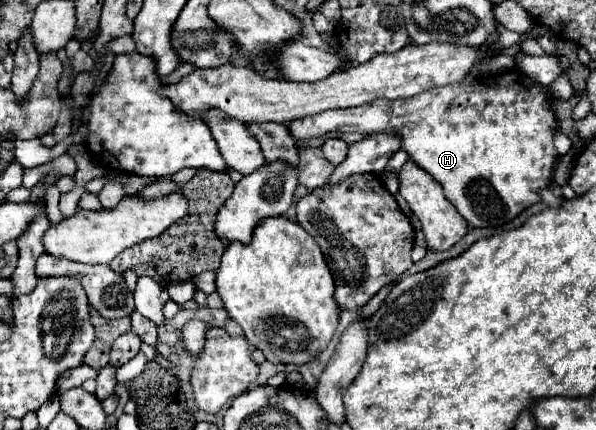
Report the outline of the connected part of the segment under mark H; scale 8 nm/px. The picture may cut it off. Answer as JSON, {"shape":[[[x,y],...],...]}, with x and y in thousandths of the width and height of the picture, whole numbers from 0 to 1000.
{"shape":[[[846,167],[822,186],[782,177],[782,186],[768,195],[715,209],[688,228],[664,228],[658,237],[648,228],[631,228],[594,251],[547,256],[500,274],[483,284],[483,307],[497,326],[517,326],[554,307],[624,312],[634,302],[661,302],[664,312],[674,312],[674,344],[688,353],[691,372],[745,437],[745,456],[792,530],[832,530],[852,521],[876,488],[906,470],[903,442],[923,433],[926,423],[926,391],[936,363],[930,344],[936,288],[926,242],[916,228],[919,223],[909,200],[893,195],[893,186],[869,177],[866,167]]]}

